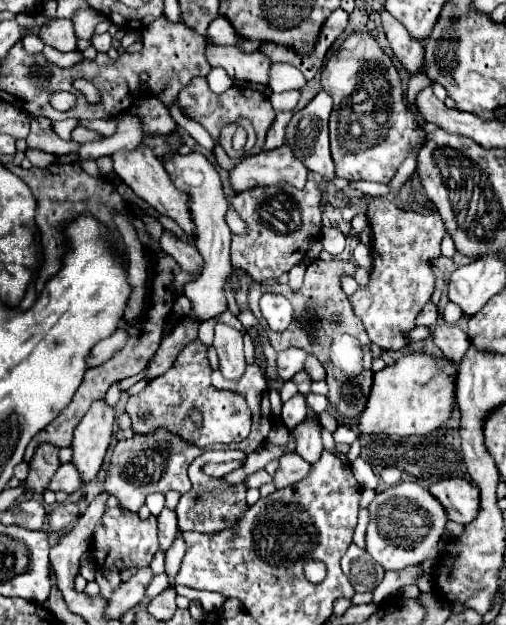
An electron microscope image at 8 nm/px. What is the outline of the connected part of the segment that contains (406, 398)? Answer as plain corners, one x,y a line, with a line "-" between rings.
429,353
403,355
395,365
375,373
371,395
365,411
359,417
361,433
389,433
390,436
425,437
443,427
455,407
457,365
445,357
437,359

